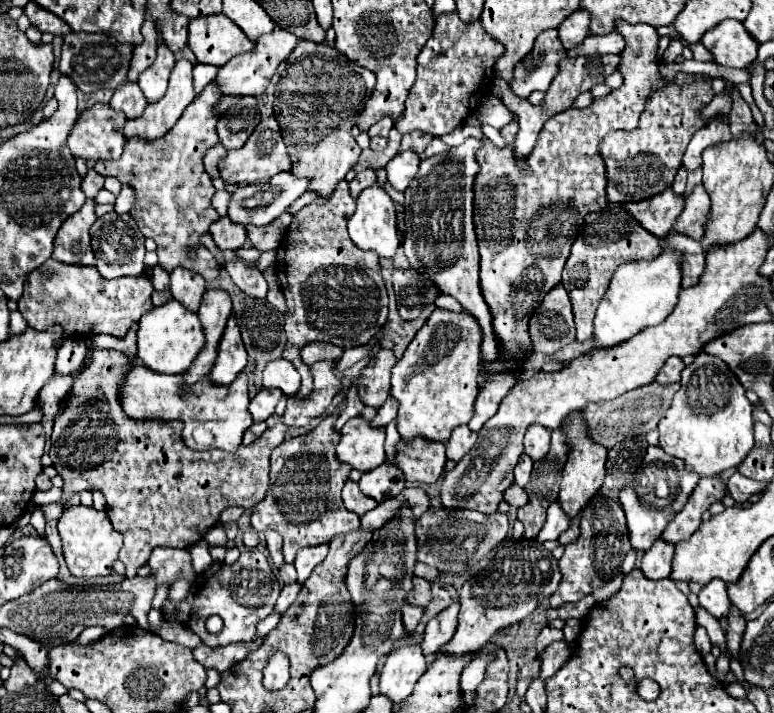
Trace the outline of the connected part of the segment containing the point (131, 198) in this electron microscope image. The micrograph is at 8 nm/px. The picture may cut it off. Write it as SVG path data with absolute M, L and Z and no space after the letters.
M123 187L121 193L117 195L115 199L115 211L117 213L127 213L135 203L135 195L133 195L133 189L131 187Z

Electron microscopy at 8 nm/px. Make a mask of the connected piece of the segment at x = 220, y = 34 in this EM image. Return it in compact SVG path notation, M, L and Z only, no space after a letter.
M223 13L197 17L189 23L189 49L199 63L221 67L231 57L247 53L253 47L253 41L249 41Z

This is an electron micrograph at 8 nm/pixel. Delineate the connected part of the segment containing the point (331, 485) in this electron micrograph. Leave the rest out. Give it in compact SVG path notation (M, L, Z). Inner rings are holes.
M337 413L325 417L311 433L283 441L273 449L269 489L265 499L253 507L251 523L255 531L275 529L283 537L285 563L293 563L295 553L303 547L329 543L337 535L359 529L359 517L349 513L341 501L341 489L351 469L345 469L335 455L339 441L339 433L333 431L335 419Z

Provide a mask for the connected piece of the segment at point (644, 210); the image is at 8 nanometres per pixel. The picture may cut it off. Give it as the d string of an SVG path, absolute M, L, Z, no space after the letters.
M669 187L665 193L659 193L649 201L629 203L623 207L643 229L661 239L671 233L677 217L683 211L683 203L685 203L683 197L677 197Z

